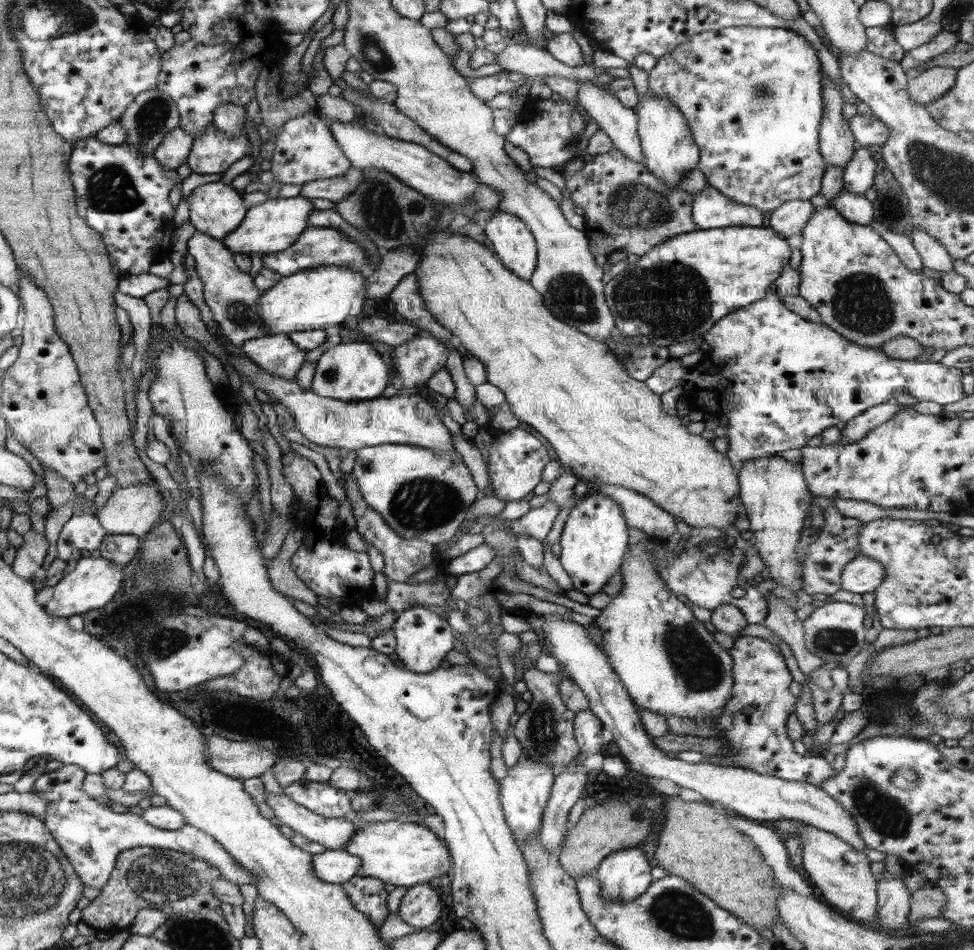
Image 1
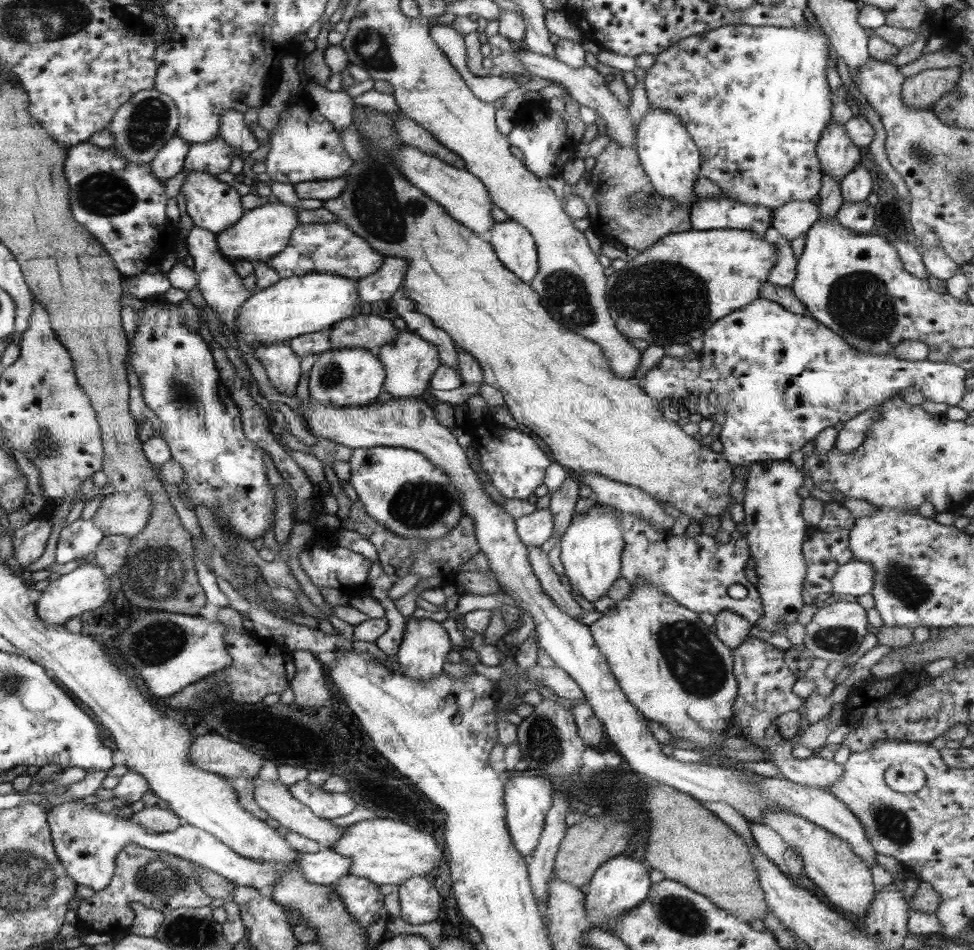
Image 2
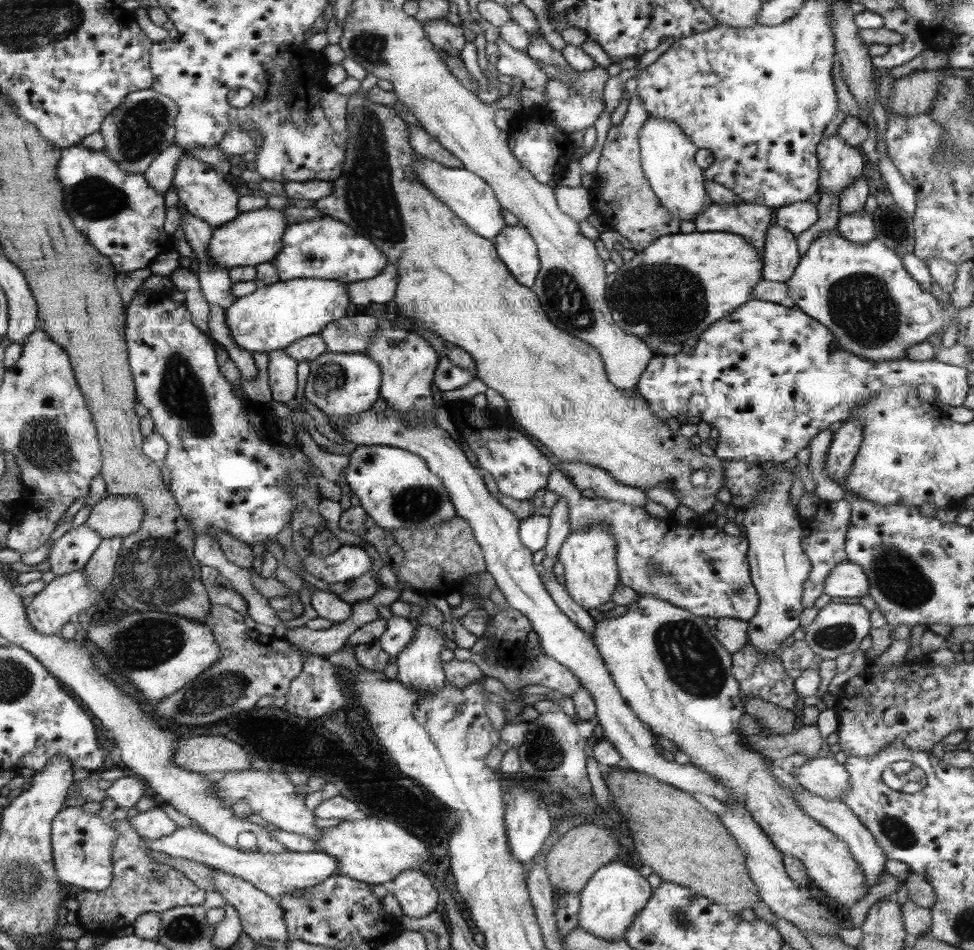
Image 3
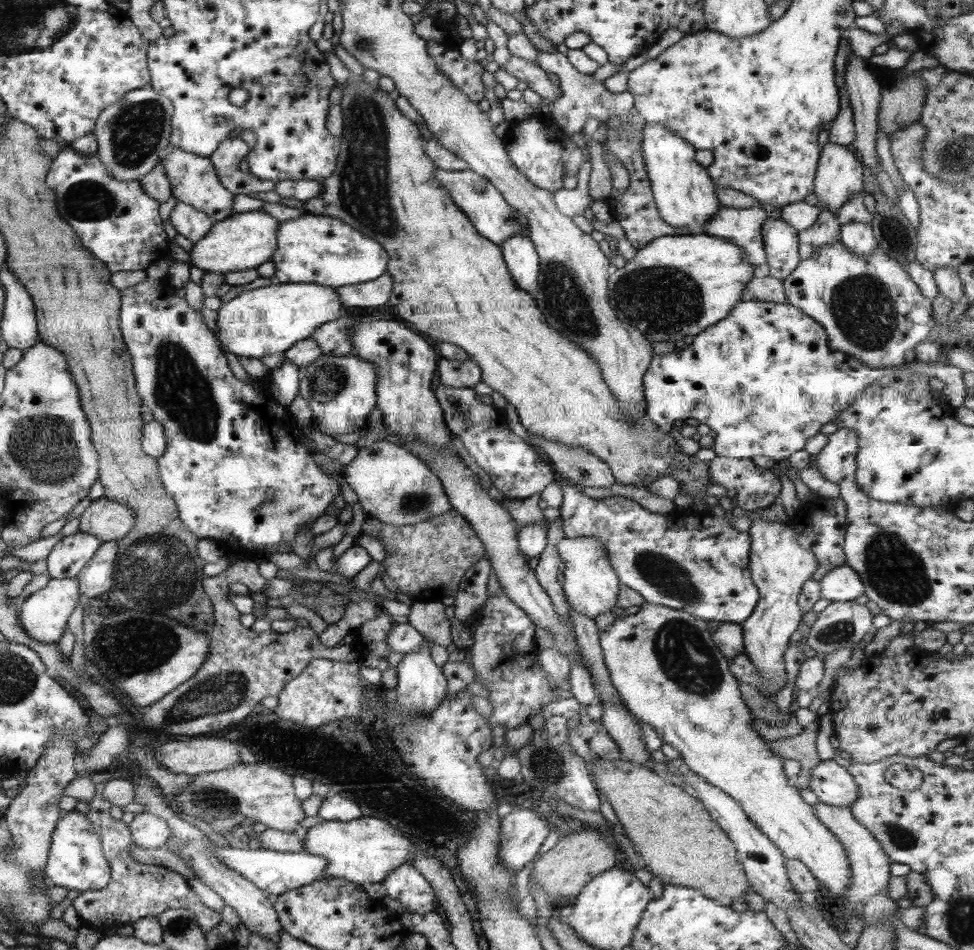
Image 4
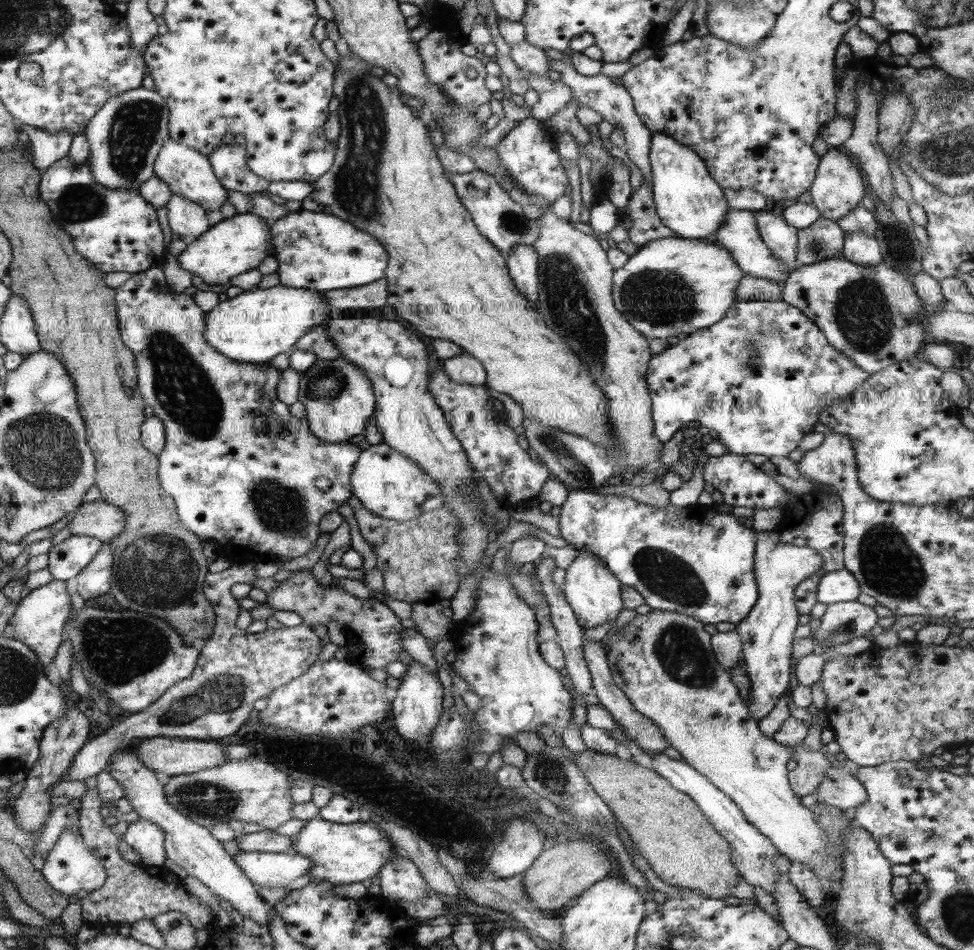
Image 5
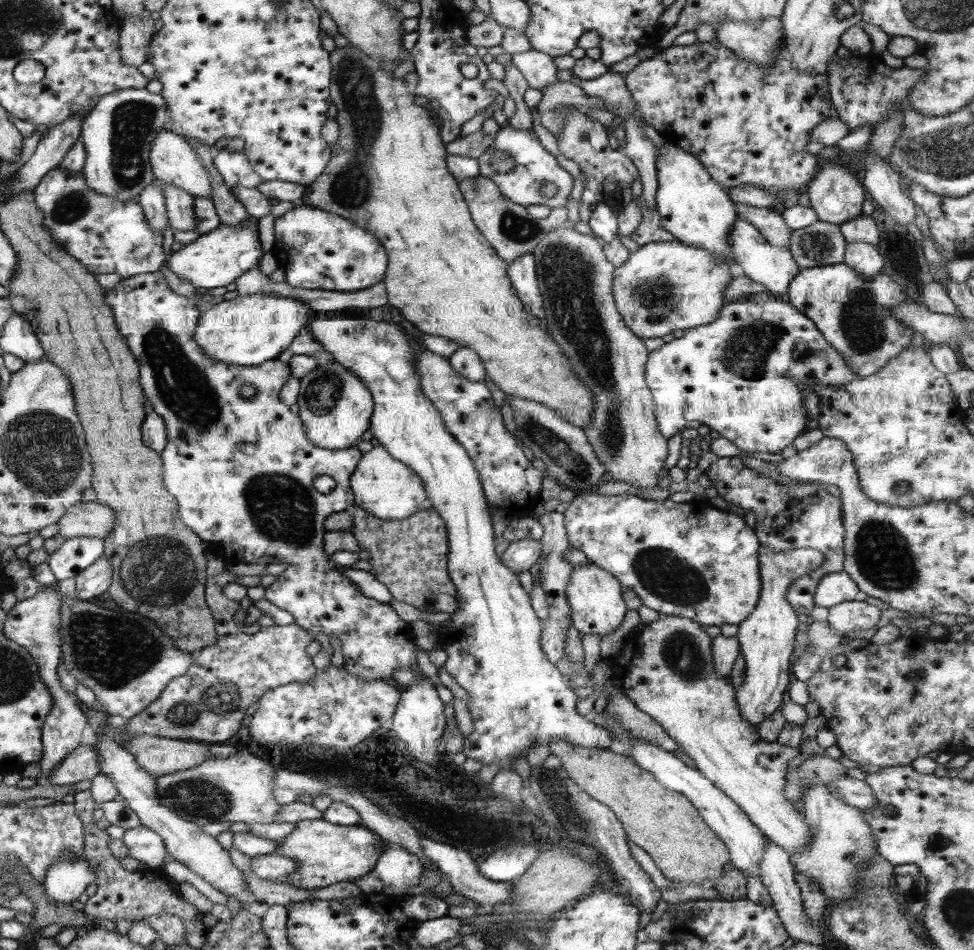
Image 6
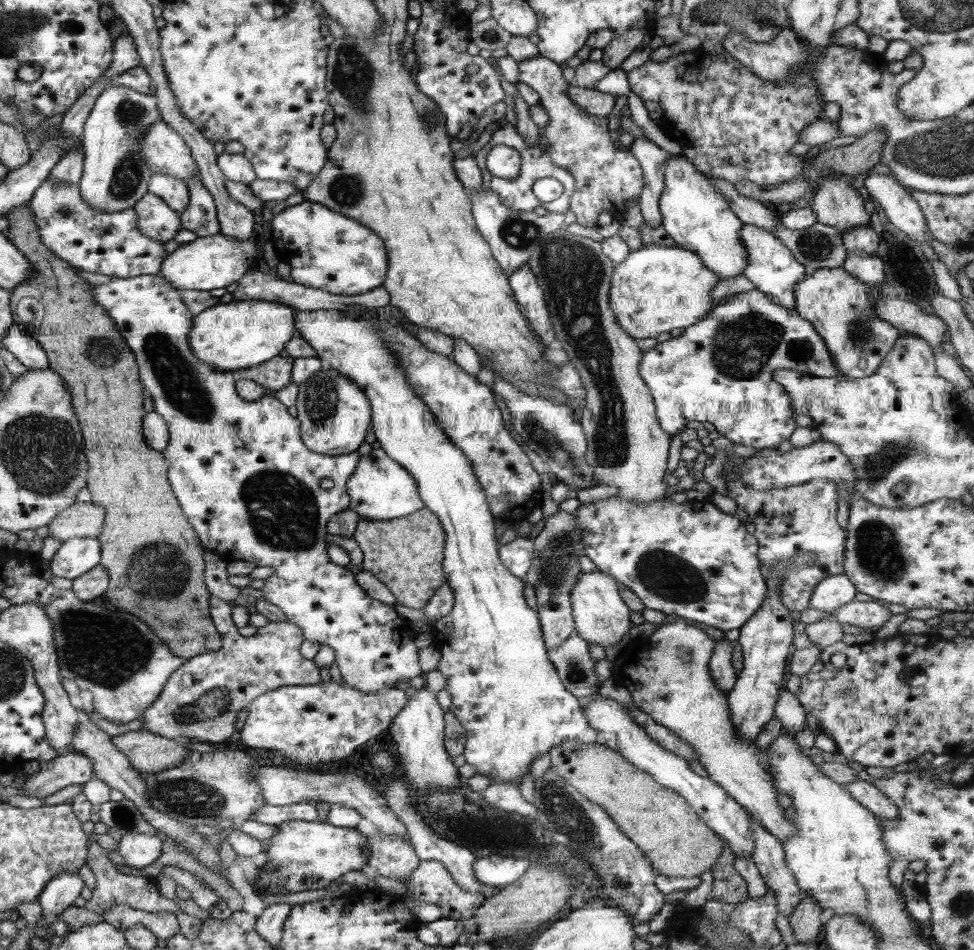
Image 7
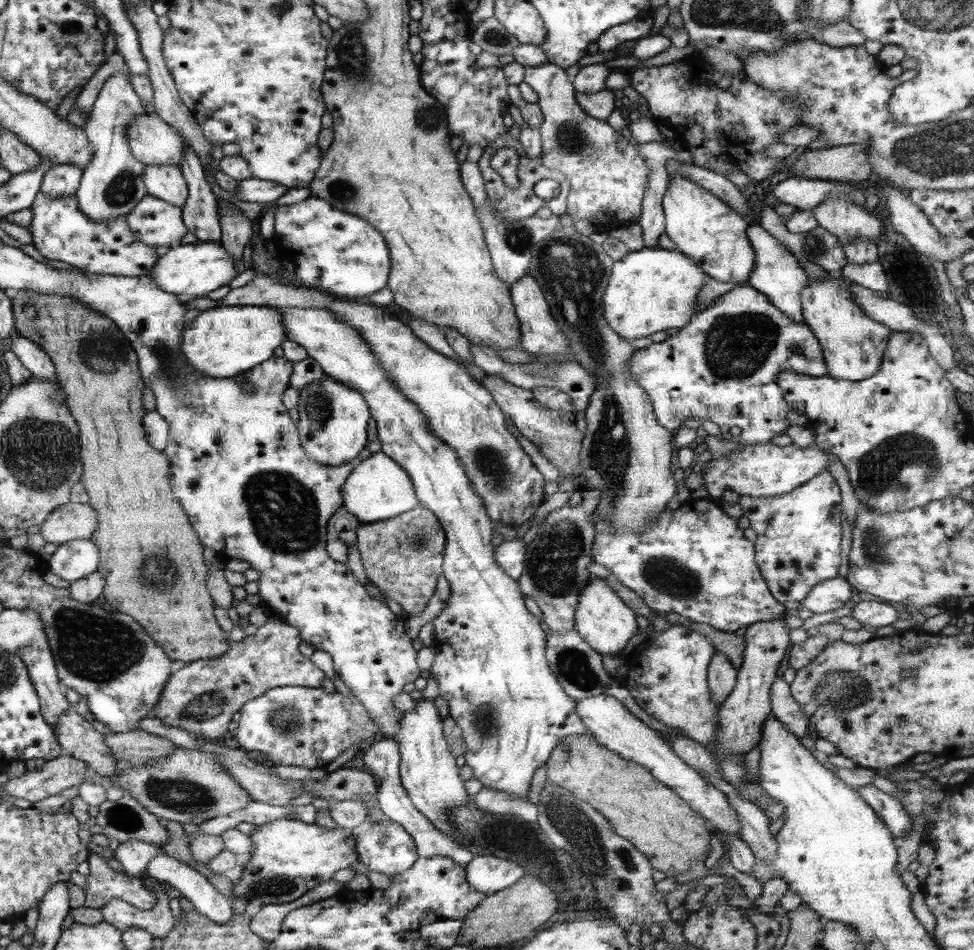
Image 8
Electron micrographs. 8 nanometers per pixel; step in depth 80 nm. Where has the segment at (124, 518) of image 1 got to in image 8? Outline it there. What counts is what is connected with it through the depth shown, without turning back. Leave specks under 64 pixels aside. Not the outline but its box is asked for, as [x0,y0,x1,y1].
[40,502,99,544]

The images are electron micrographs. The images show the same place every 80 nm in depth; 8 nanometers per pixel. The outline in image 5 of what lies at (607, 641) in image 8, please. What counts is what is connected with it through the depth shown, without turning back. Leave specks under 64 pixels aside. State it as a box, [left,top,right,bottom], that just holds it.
[562,547,624,629]

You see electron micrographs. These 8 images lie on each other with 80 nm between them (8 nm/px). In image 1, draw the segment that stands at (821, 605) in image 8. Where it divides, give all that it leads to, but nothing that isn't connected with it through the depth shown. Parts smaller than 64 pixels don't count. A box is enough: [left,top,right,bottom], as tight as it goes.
[841,553,884,595]

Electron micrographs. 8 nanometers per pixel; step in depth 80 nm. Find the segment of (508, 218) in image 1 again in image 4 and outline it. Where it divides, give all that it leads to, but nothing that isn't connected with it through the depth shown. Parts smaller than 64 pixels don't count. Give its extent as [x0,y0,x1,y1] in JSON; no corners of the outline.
[500,233,539,294]

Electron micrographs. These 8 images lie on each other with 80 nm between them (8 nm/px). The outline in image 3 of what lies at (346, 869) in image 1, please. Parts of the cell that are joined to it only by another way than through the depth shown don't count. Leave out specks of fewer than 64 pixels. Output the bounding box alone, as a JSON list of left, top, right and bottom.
[51,806,338,900]

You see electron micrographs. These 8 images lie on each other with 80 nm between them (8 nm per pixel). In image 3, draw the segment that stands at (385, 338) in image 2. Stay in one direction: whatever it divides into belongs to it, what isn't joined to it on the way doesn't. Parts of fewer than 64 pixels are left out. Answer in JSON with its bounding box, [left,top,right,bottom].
[318,315,380,353]

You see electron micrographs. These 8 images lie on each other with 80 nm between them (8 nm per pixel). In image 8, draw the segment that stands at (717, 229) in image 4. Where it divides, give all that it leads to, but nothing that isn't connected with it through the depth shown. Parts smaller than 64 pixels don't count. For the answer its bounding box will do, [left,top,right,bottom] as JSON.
[746,222,810,323]

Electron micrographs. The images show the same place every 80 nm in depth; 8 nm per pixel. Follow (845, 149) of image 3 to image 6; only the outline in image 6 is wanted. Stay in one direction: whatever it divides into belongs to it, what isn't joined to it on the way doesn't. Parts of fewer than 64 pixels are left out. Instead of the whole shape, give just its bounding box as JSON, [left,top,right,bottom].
[808,162,864,226]

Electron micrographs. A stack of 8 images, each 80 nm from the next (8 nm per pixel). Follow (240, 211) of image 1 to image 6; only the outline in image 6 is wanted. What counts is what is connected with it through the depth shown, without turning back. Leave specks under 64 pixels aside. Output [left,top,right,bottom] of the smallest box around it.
[151,127,214,197]

